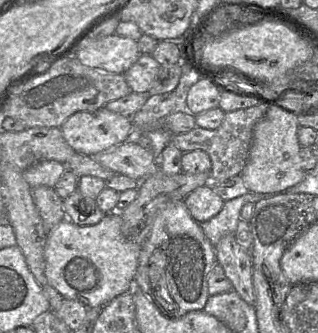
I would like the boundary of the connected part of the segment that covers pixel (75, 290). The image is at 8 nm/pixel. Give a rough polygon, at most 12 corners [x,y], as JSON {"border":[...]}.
{"border":[[119,211],[47,233],[48,283],[102,308],[131,291],[141,245]]}

